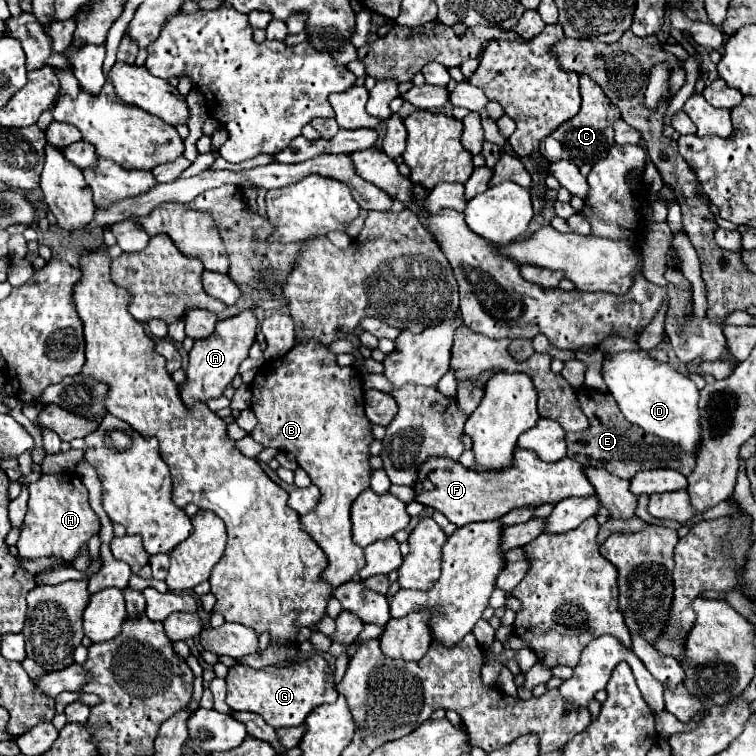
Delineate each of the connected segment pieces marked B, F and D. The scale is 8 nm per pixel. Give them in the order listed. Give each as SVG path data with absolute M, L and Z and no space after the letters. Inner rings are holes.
M295 336L295 346L281 358L267 362L259 368L251 382L251 408L259 420L255 430L251 432L253 440L259 440L265 448L275 448L281 452L291 452L297 458L297 464L309 474L311 482L321 490L319 504L303 514L301 528L319 544L319 548L327 554L329 566L323 572L323 578L331 586L339 586L349 582L363 566L363 548L357 546L351 538L351 504L361 494L361 490L369 488L371 466L369 466L369 444L373 442L371 422L363 410L363 376L355 366L341 368L335 360L337 356L329 350L329 346L321 344L315 338Z
M515 450L513 464L507 468L501 468L499 472L493 470L473 470L465 468L461 462L451 458L429 458L421 468L417 470L417 482L413 486L415 490L415 502L421 502L423 506L431 506L447 516L449 522L455 526L465 526L471 522L487 522L497 520L505 516L505 512L511 512L513 508L521 506L541 506L547 502L561 502L571 496L591 496L593 488L589 480L585 480L585 474L581 474L581 466L575 464L569 458L563 458L559 462L543 462L533 450ZM425 480L431 480L433 488L429 490L425 486Z
M609 352L601 366L603 380L617 400L623 416L641 426L645 432L657 434L679 444L685 452L695 452L701 442L701 424L697 412L699 390L679 370L667 362L659 362L643 352Z

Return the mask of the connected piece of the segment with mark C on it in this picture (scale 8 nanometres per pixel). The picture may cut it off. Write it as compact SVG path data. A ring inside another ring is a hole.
M581 76L581 98L583 98L583 104L581 104L579 114L573 116L571 120L567 120L565 124L561 124L555 132L551 132L541 142L539 150L549 162L569 160L577 166L595 164L597 160L603 160L607 156L609 148L615 144L615 140L613 140L613 122L619 120L619 112L589 76Z

